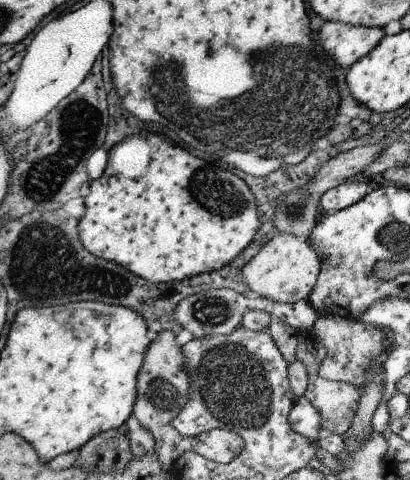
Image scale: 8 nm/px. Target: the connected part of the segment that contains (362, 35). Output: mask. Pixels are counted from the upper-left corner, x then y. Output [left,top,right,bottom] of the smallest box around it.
[317,22,385,68]

